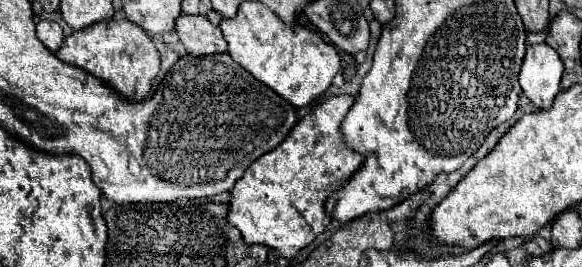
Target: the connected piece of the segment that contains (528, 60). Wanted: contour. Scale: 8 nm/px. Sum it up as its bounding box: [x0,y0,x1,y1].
[519,44,563,108]

